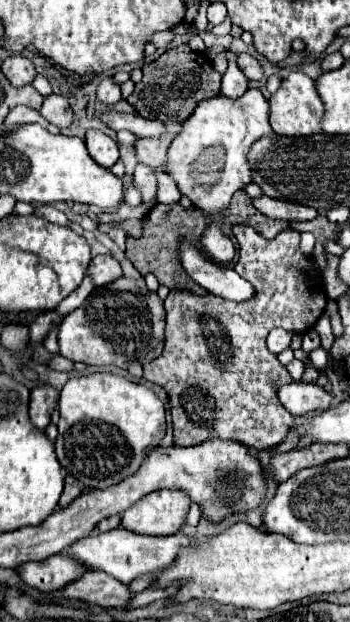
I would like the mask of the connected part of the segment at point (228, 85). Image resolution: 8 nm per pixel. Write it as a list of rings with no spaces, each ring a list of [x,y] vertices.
[[[221,46],[207,47],[205,53],[210,59],[213,59],[215,55],[223,53],[227,56],[228,68],[227,72],[223,74],[223,84],[221,84],[221,94],[223,96],[229,96],[229,98],[239,98],[247,92],[247,84],[249,80],[245,78],[245,74],[239,70],[237,66],[237,56],[229,49]]]

